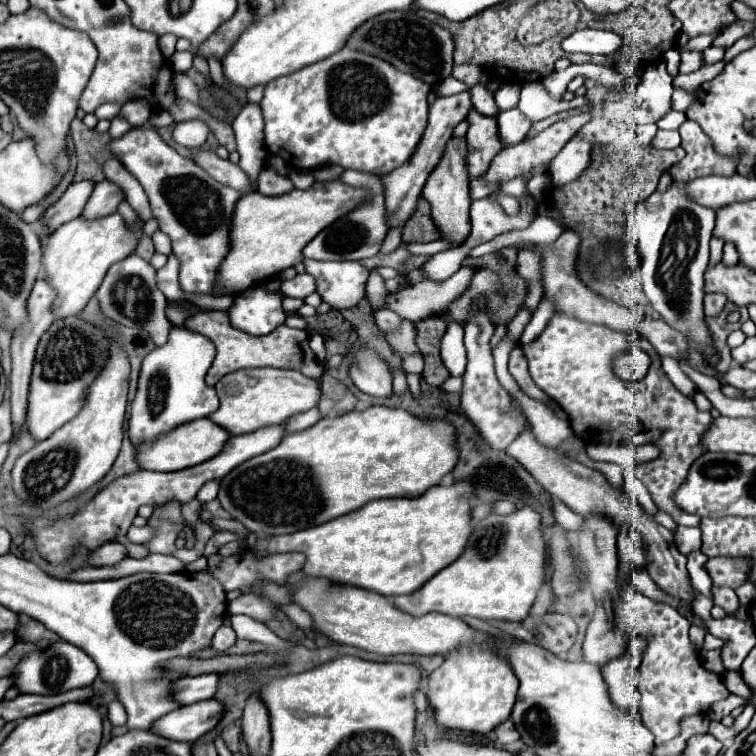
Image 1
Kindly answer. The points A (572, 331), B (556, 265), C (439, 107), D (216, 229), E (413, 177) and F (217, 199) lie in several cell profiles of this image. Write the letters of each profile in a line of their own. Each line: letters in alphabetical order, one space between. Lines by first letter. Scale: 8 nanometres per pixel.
A
B
C E
D F

